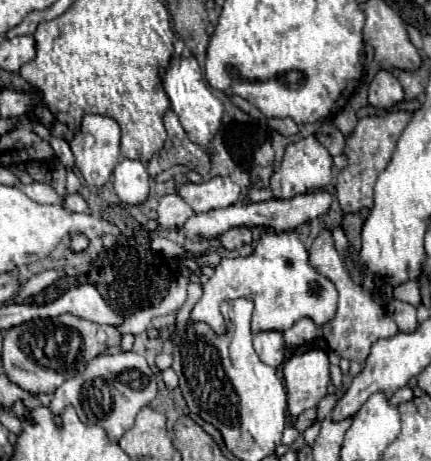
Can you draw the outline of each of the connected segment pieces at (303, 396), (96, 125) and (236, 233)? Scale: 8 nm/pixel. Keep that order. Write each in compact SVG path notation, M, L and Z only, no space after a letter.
M307 350L295 354L283 364L283 376L287 386L287 404L293 420L307 410L315 408L327 394L329 384L329 360L323 350Z
M101 114L83 116L79 130L69 140L69 146L71 146L73 158L75 158L75 168L89 186L103 186L109 180L117 160L121 160L119 140L121 140L121 128L111 116L101 116Z
M241 226L241 228L231 228L227 230L223 236L221 236L221 244L227 248L227 250L235 250L235 248L241 248L243 244L251 244L251 230Z

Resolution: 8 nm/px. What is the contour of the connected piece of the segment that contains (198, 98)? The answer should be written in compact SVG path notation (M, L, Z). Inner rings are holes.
M193 54L173 56L163 76L163 88L171 100L171 108L177 112L181 120L181 126L185 128L185 132L189 132L189 138L201 146L209 146L213 132L217 132L217 128L221 126L223 102L207 86L201 68L197 64L197 58Z

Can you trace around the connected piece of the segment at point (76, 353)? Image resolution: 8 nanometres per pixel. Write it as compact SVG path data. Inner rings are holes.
M73 314L57 318L35 318L5 330L3 336L3 370L11 382L27 392L53 392L67 376L81 374L85 364L107 346L119 346L121 334L113 326L93 324Z

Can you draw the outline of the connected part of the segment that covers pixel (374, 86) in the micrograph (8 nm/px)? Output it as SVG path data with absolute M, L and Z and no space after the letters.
M379 70L373 82L369 84L369 104L375 108L389 108L401 100L403 100L403 88L399 80L391 72Z

